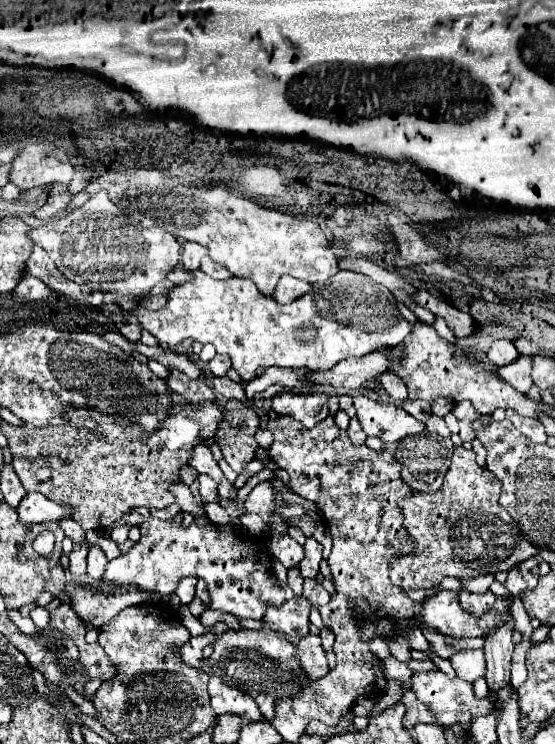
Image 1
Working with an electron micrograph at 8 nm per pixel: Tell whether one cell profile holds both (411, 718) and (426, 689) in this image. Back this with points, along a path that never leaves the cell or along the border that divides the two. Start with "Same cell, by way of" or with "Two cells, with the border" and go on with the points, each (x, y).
Two cells, with the border (411, 689), (416, 693), (416, 696), (418, 697), (419, 701), (422, 701), (424, 704), (427, 704), (432, 709), (432, 714), (436, 716), (437, 724)

